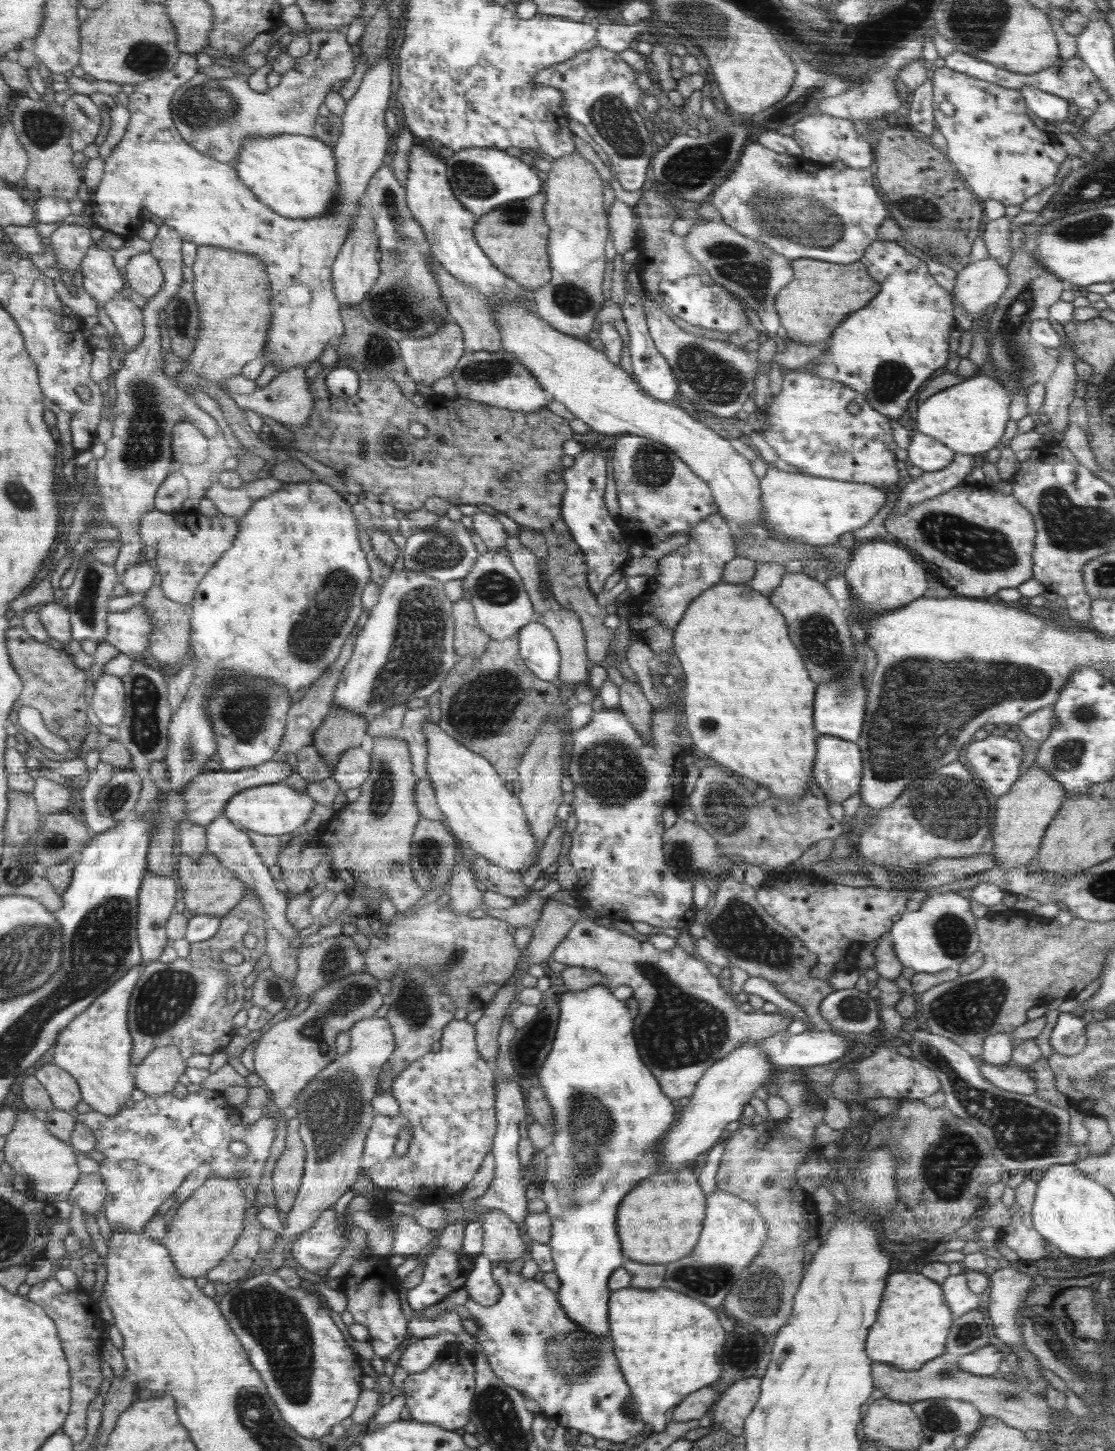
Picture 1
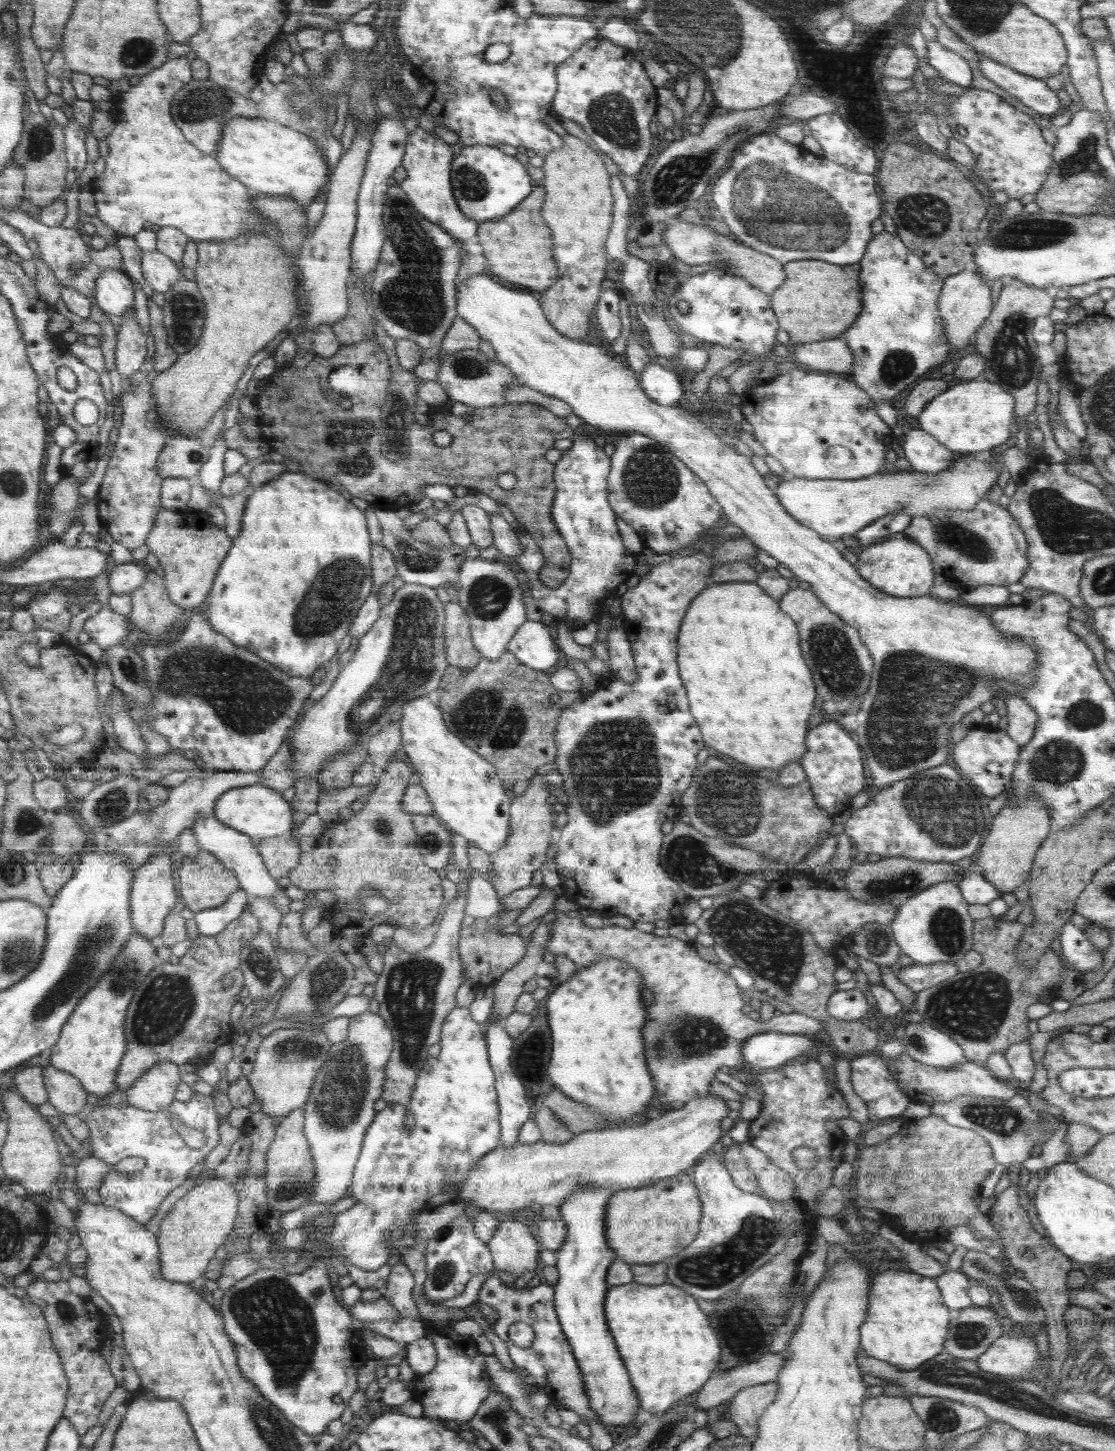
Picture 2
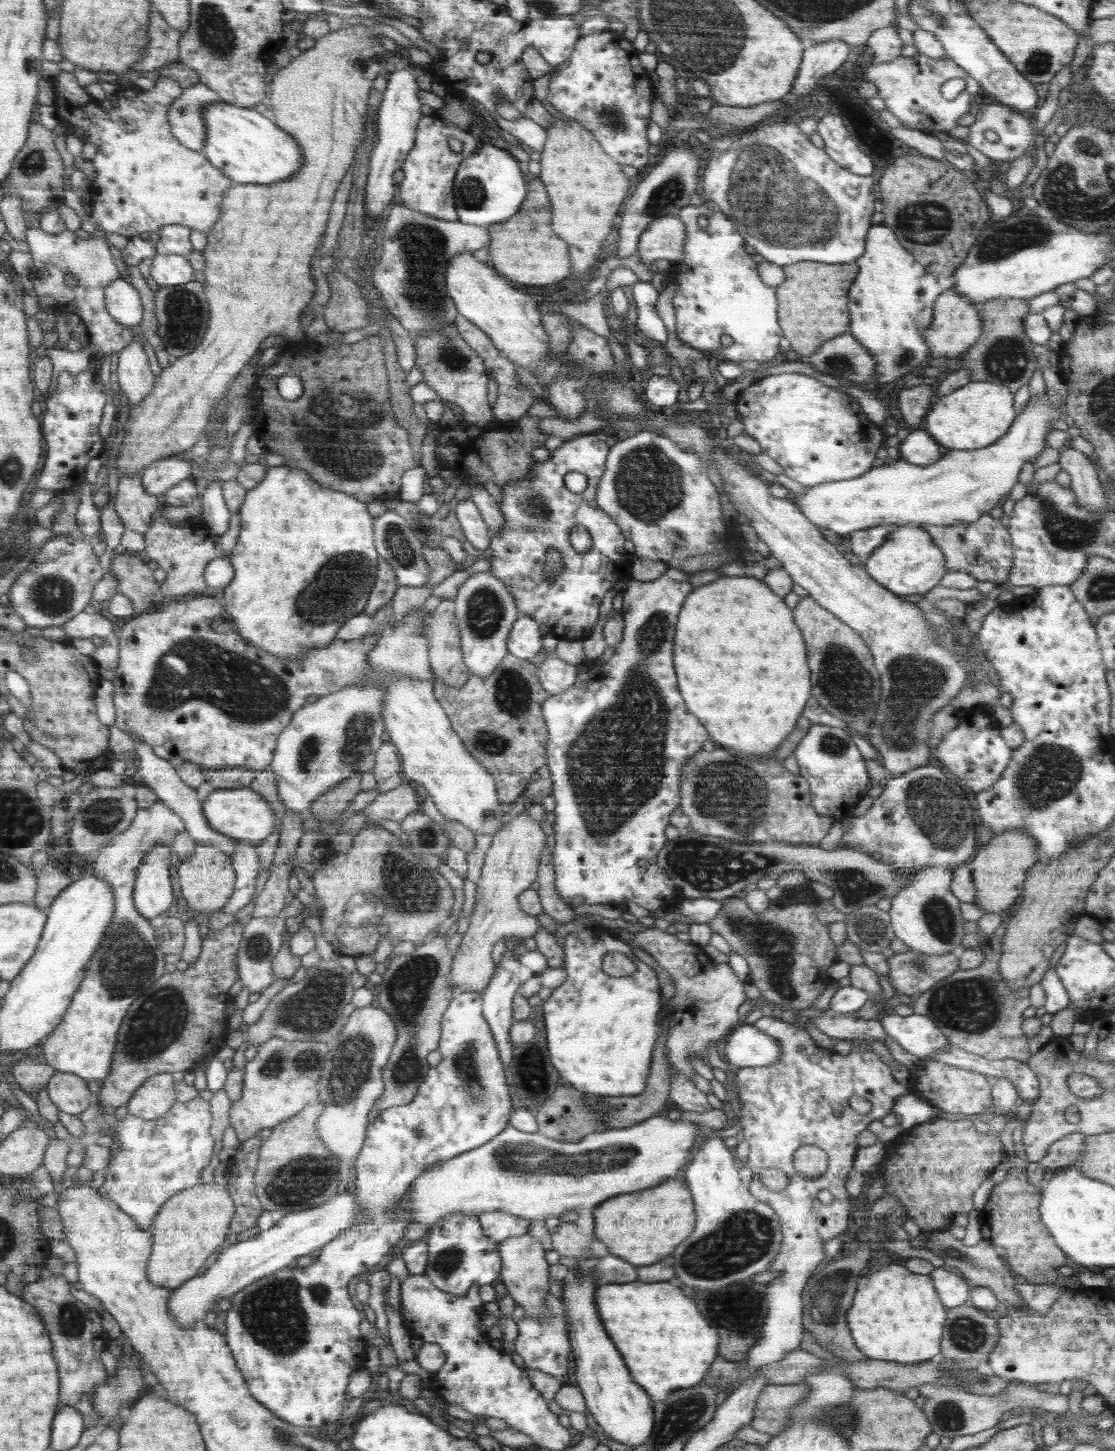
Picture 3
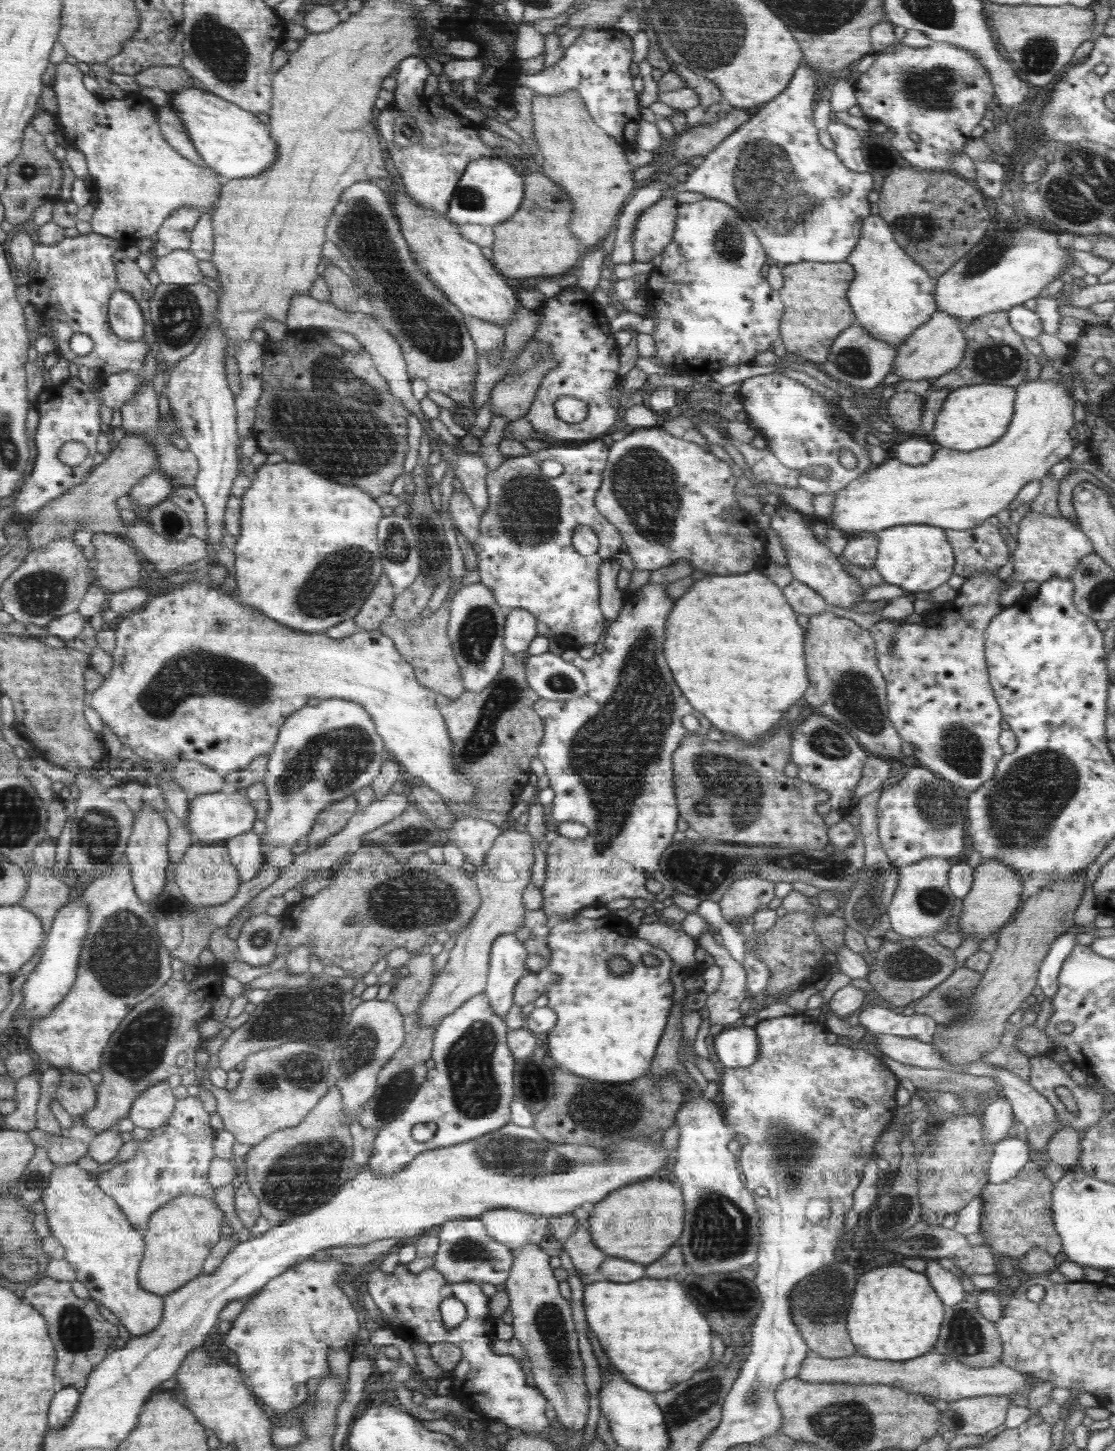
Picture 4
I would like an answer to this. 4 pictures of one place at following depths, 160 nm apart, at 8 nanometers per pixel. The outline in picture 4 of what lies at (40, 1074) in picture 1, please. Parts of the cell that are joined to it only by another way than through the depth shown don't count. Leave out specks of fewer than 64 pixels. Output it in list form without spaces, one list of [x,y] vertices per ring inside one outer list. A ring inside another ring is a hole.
[[[66,1073],[62,1075],[54,1098],[60,1101],[66,1112],[74,1117],[82,1116],[97,1104],[96,1085],[88,1079],[86,1074]]]

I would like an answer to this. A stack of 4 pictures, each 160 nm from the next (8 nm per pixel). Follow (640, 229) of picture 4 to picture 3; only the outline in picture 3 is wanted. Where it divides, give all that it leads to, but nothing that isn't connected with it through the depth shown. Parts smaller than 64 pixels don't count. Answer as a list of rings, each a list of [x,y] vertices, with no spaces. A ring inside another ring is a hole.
[[[667,214],[653,220],[637,245],[637,255],[642,264],[648,269],[650,263],[660,258],[670,262],[685,260],[685,242],[689,240],[686,223],[677,215]]]

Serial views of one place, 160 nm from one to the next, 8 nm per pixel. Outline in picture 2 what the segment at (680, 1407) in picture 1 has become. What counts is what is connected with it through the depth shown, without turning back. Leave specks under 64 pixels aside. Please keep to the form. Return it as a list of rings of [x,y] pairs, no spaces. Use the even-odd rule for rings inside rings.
[[[768,1353],[756,1362],[735,1366],[730,1370],[714,1370],[710,1380],[692,1397],[699,1409],[707,1411],[714,1406],[724,1406],[741,1390],[764,1382],[778,1382],[778,1375],[784,1366],[781,1353]]]

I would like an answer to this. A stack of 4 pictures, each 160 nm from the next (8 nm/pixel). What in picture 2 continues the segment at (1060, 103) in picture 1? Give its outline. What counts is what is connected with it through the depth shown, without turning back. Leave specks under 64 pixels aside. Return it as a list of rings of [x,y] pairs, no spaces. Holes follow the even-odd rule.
[[[979,55],[978,64],[984,78],[988,78],[1020,100],[1022,104],[1032,108],[1042,116],[1058,117],[1062,107],[1058,99],[1058,93],[1049,89],[1046,80],[1034,78],[1027,74],[1019,73],[1009,66],[1000,64],[994,59]]]

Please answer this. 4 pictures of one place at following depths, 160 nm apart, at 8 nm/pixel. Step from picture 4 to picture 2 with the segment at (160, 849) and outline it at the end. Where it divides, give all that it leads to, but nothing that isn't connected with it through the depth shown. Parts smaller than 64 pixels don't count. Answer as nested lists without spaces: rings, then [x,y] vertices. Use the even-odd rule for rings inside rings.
[[[161,854],[154,856],[146,864],[136,870],[131,890],[131,914],[133,930],[150,940],[156,938],[162,932],[164,918],[175,908],[176,890],[172,882],[172,870],[170,870],[170,856]]]

